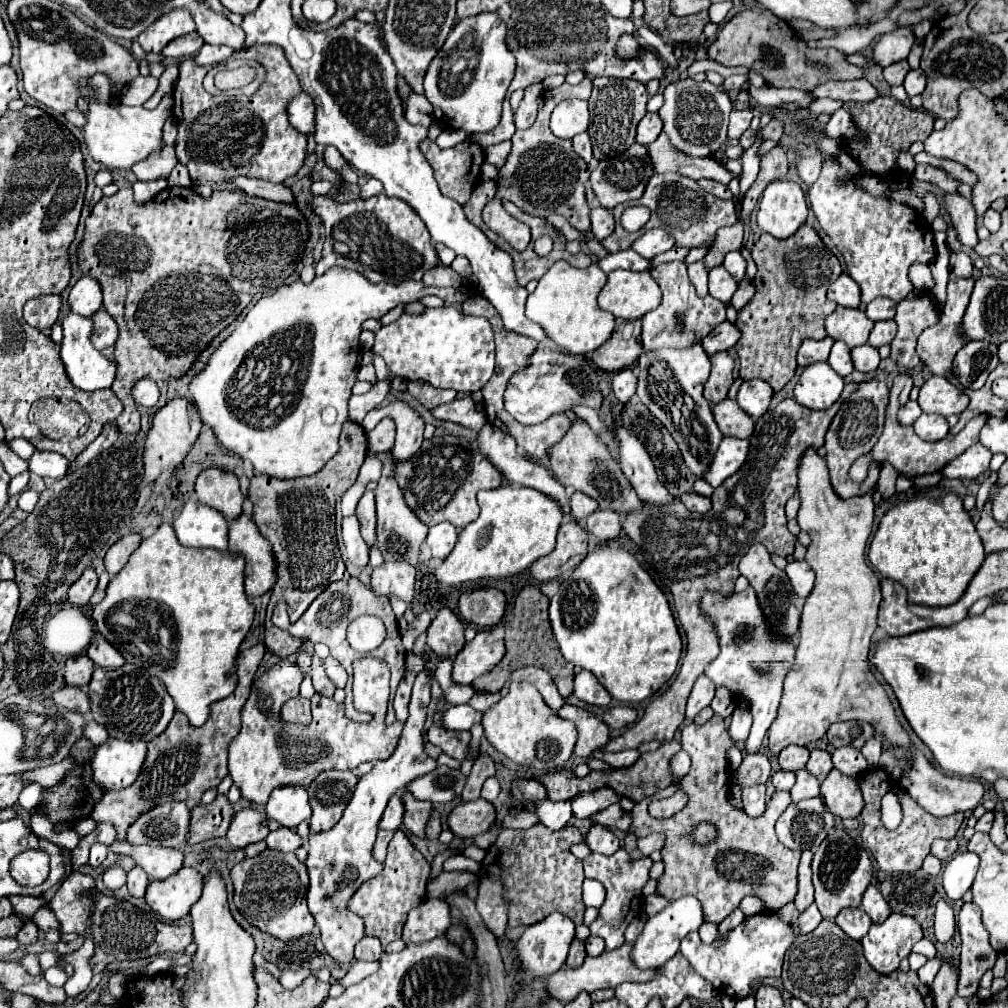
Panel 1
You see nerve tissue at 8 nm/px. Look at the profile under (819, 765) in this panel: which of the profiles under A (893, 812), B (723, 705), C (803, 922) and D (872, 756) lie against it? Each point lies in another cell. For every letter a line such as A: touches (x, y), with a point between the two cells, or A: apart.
A: apart
B: apart
C: apart
D: apart

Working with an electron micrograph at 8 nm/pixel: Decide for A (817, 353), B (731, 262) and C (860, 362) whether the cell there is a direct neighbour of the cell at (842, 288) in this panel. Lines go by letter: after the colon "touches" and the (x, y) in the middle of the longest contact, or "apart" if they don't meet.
A: apart
B: apart
C: apart

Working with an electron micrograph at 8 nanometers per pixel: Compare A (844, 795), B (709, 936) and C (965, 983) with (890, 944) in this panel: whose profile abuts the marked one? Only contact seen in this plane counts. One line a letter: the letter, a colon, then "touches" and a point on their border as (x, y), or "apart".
A: apart
B: apart
C: apart

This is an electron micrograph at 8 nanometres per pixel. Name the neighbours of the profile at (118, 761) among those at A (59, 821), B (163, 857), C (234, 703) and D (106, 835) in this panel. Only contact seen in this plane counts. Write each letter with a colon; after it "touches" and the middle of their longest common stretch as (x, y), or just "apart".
A: touches (92, 768)
B: apart
C: touches (134, 778)
D: apart

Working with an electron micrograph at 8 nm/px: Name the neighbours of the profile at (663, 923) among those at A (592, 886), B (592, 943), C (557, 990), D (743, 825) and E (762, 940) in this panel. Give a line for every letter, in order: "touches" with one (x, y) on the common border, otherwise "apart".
A: apart
B: apart
C: touches (636, 964)
D: touches (698, 899)
E: touches (684, 937)

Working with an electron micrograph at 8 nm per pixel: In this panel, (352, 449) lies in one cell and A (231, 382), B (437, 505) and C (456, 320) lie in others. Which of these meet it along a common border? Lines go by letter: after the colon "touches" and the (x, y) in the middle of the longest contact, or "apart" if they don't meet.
A: touches (313, 473)
B: apart
C: apart

